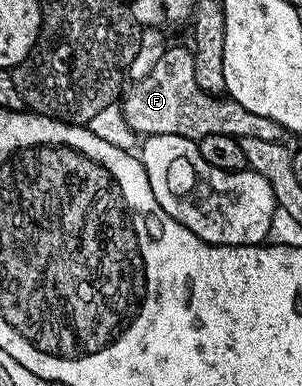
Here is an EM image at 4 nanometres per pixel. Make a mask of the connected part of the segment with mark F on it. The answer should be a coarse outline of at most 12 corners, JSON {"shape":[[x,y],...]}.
{"shape":[[171,44],[125,90],[137,135],[282,141],[264,115],[196,83]]}

